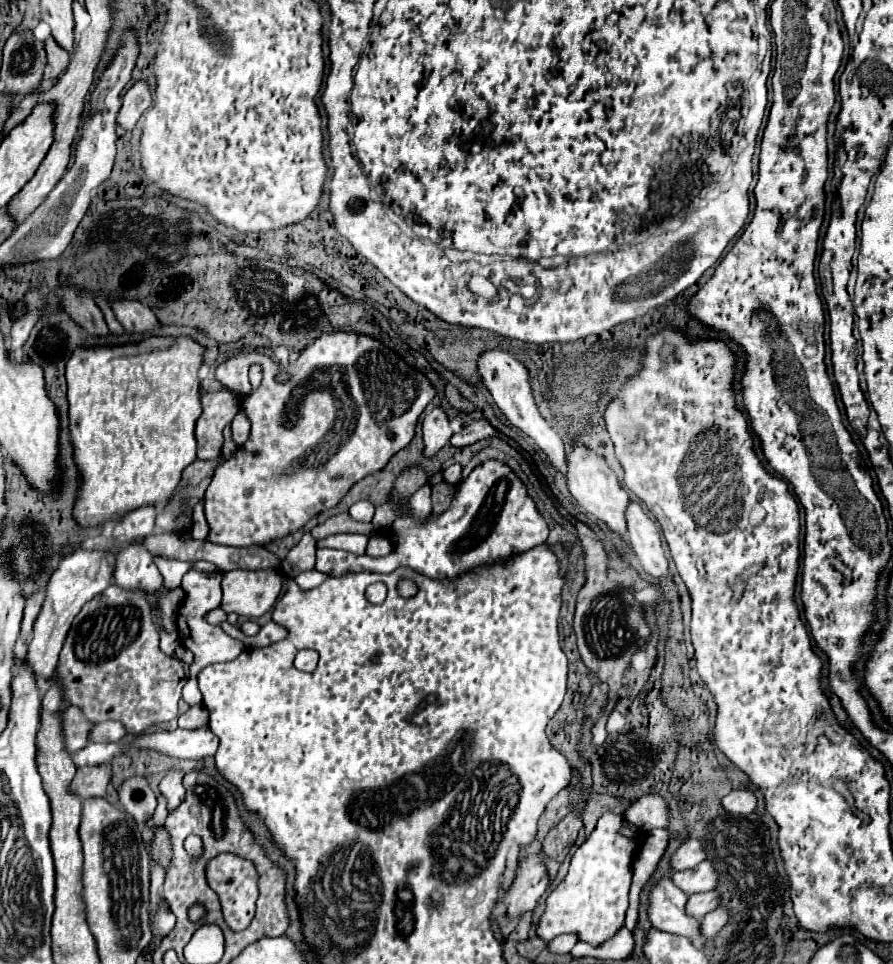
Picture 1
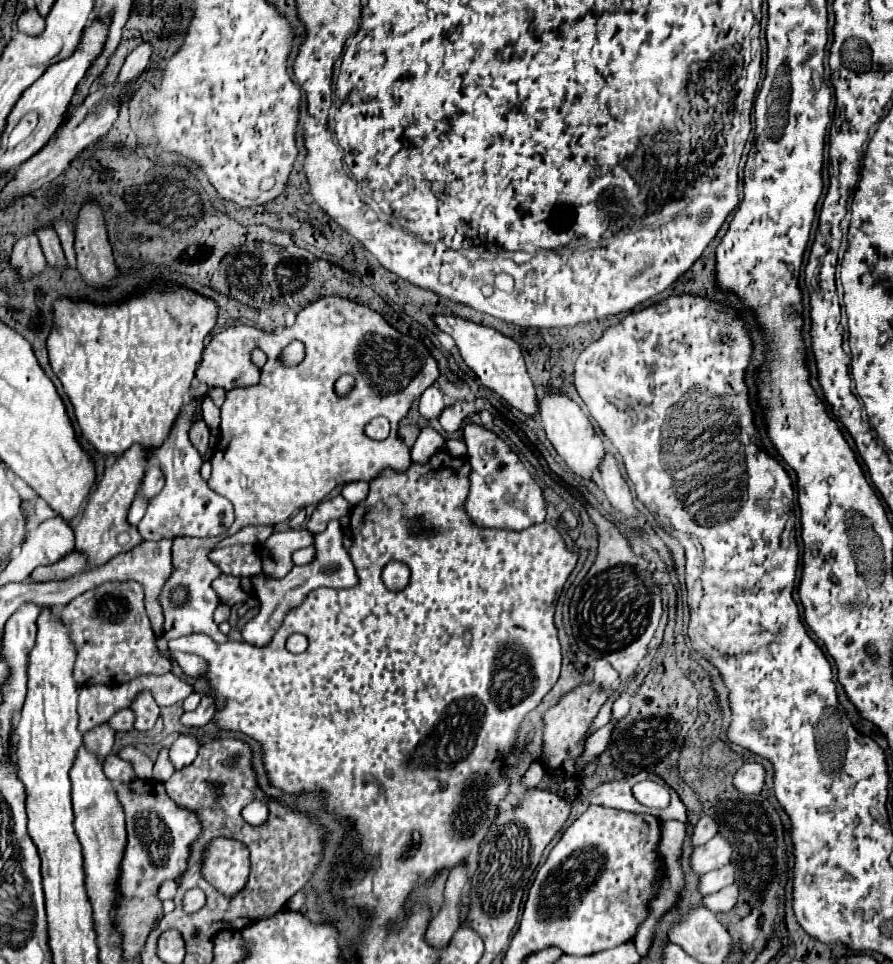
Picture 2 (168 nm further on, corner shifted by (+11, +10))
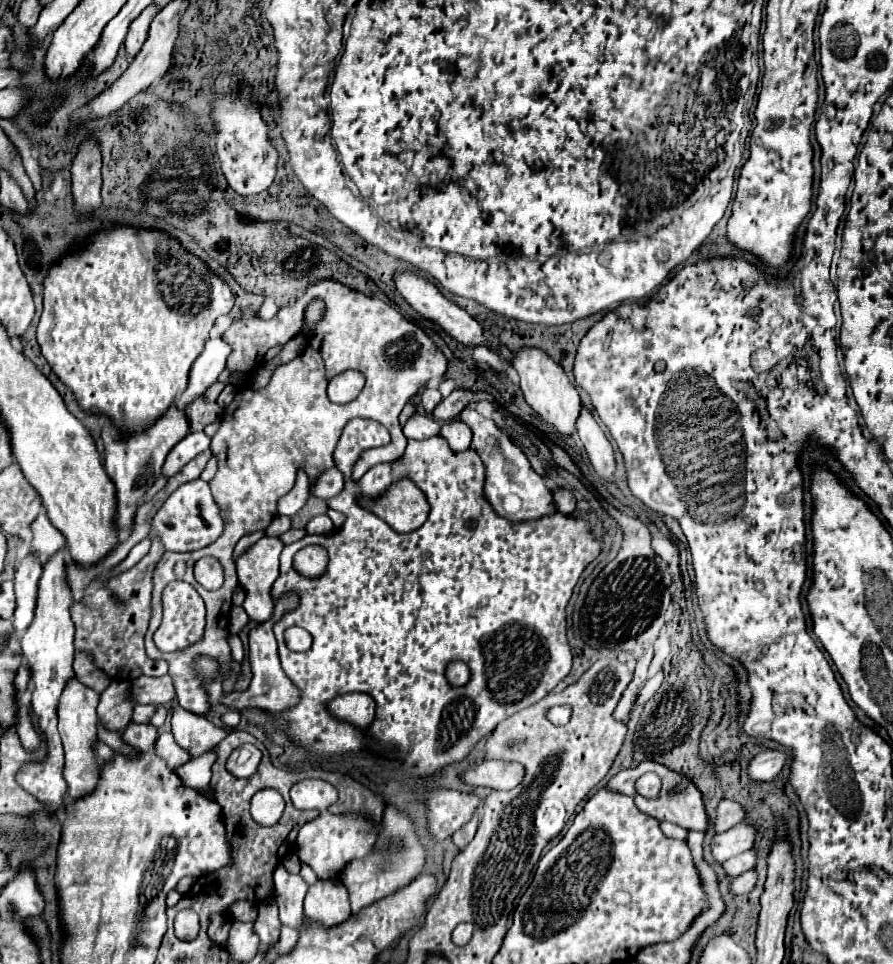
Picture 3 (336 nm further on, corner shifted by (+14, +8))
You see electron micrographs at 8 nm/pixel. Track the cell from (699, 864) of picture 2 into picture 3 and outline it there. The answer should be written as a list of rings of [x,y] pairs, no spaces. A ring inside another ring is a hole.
[[[739,822],[737,826],[717,834],[711,842],[711,852],[717,862],[725,862],[749,848],[753,848],[757,838],[757,828],[749,826],[747,822]]]

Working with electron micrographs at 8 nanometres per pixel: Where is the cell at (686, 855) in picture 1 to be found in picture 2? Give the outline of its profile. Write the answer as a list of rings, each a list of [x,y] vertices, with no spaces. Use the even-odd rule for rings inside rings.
[[[702,816],[702,818],[696,822],[696,826],[692,828],[692,834],[690,834],[690,844],[692,844],[692,848],[696,848],[696,846],[700,846],[700,844],[706,844],[712,836],[716,836],[716,832],[718,832],[716,822],[714,822],[710,816]]]

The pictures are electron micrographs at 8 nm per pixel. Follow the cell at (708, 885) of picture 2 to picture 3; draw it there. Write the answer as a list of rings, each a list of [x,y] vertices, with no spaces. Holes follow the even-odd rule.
[[[747,850],[747,852],[737,854],[737,856],[729,858],[727,862],[723,862],[723,868],[731,878],[737,878],[739,874],[751,870],[755,864],[757,864],[757,852],[755,850]]]

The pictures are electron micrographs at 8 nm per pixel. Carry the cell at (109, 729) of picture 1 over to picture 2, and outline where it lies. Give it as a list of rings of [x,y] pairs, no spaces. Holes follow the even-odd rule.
[[[124,708],[124,710],[120,710],[120,712],[116,712],[108,722],[106,722],[114,732],[128,732],[128,730],[132,730],[134,726],[134,716],[132,716],[132,712],[128,710],[128,708]]]

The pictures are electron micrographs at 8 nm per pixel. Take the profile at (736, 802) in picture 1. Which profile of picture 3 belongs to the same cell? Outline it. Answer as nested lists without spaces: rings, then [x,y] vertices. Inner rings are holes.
[[[765,750],[749,764],[749,776],[753,780],[773,780],[785,766],[787,754],[783,750]]]

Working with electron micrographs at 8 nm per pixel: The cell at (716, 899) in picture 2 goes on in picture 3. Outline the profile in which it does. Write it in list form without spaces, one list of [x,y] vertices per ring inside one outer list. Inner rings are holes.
[[[749,870],[749,872],[745,872],[745,874],[741,874],[741,876],[737,876],[733,880],[731,890],[733,890],[735,896],[739,896],[739,894],[751,892],[755,888],[755,884],[757,884],[757,872],[755,870]]]

